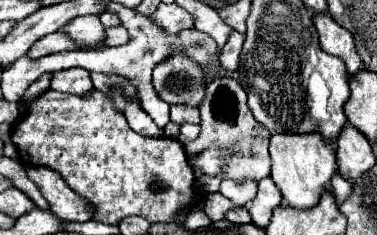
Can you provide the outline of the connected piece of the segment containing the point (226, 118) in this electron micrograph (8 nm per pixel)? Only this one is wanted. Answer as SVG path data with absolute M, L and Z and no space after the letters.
M217 79L211 81L205 89L205 99L199 105L201 109L201 133L197 139L190 141L185 145L188 155L191 153L201 153L209 147L233 147L237 155L227 159L225 173L219 177L201 177L197 179L197 189L203 193L215 193L219 191L219 179L233 179L237 183L243 181L261 181L269 177L271 171L271 159L269 159L269 137L271 133L259 125L247 107L247 93L241 87L237 79Z

